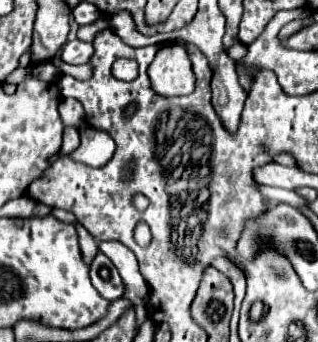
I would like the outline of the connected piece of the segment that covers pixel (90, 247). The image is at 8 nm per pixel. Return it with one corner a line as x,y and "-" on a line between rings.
79,223
75,227
77,227
77,235
79,235
79,247
83,253
83,261
89,265
93,261
93,257
99,253
99,243
93,239
93,235
85,227
81,227

